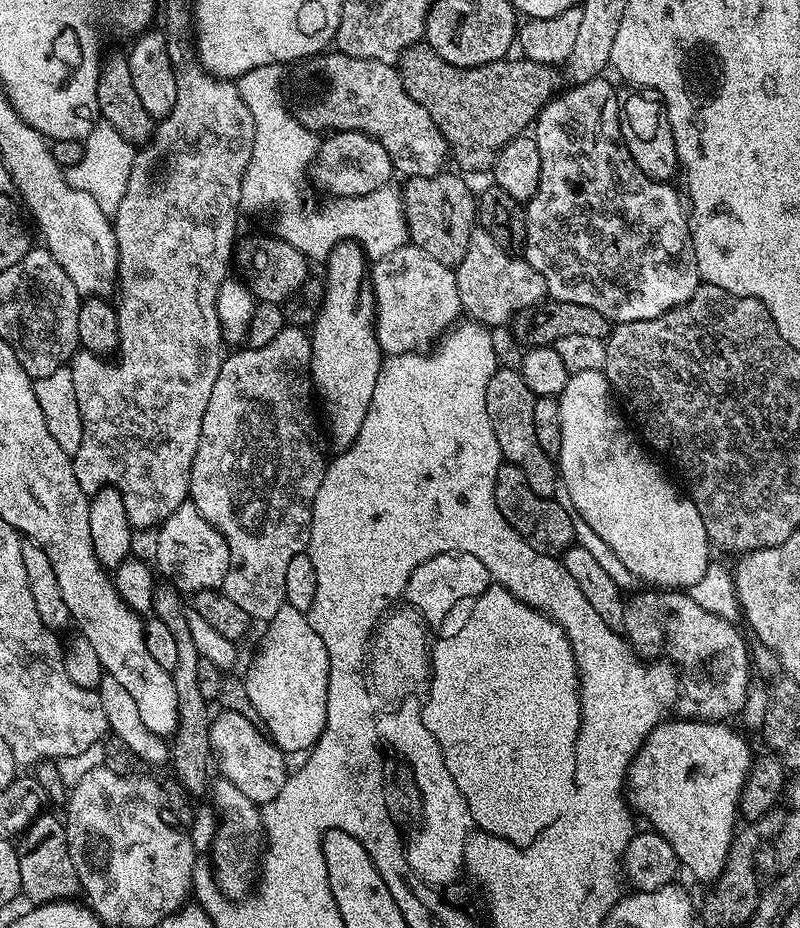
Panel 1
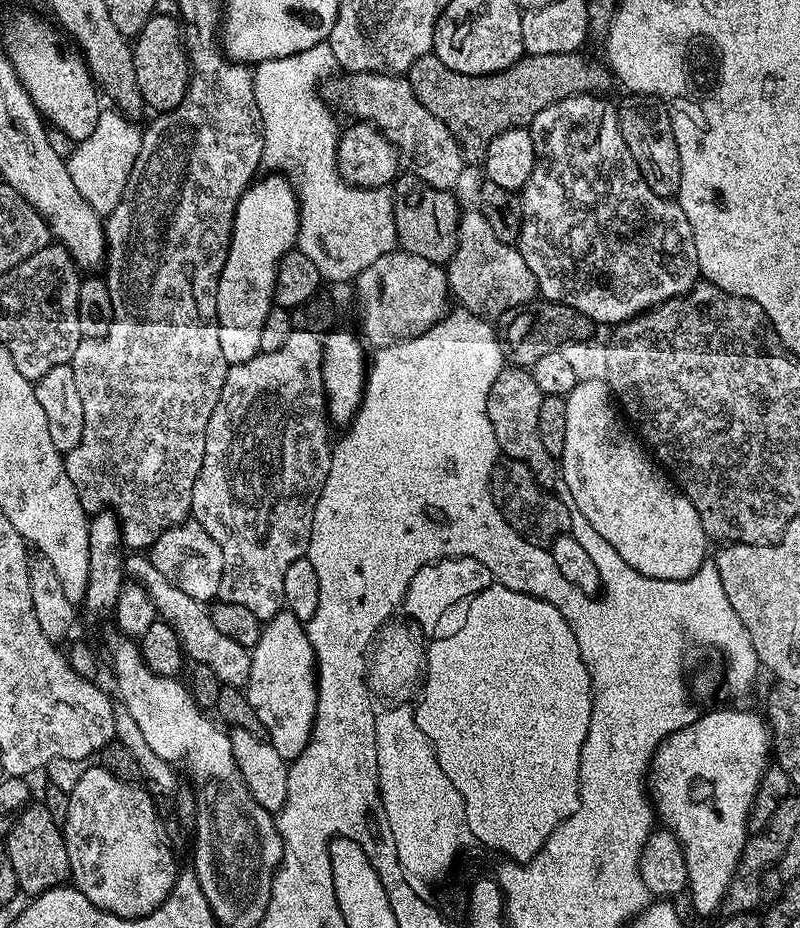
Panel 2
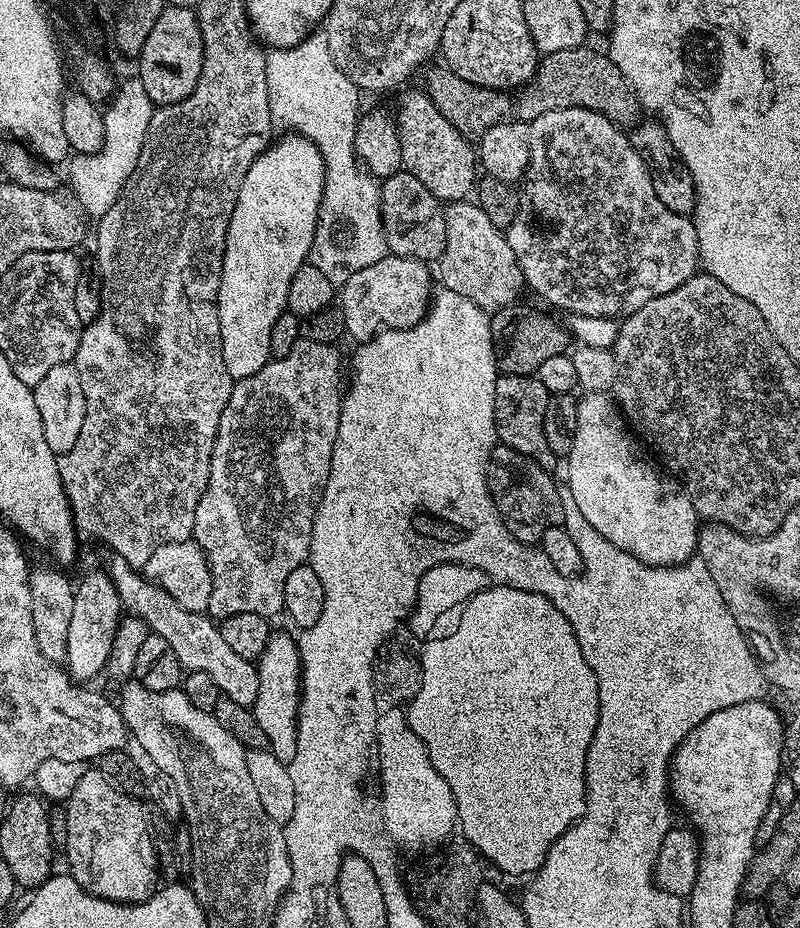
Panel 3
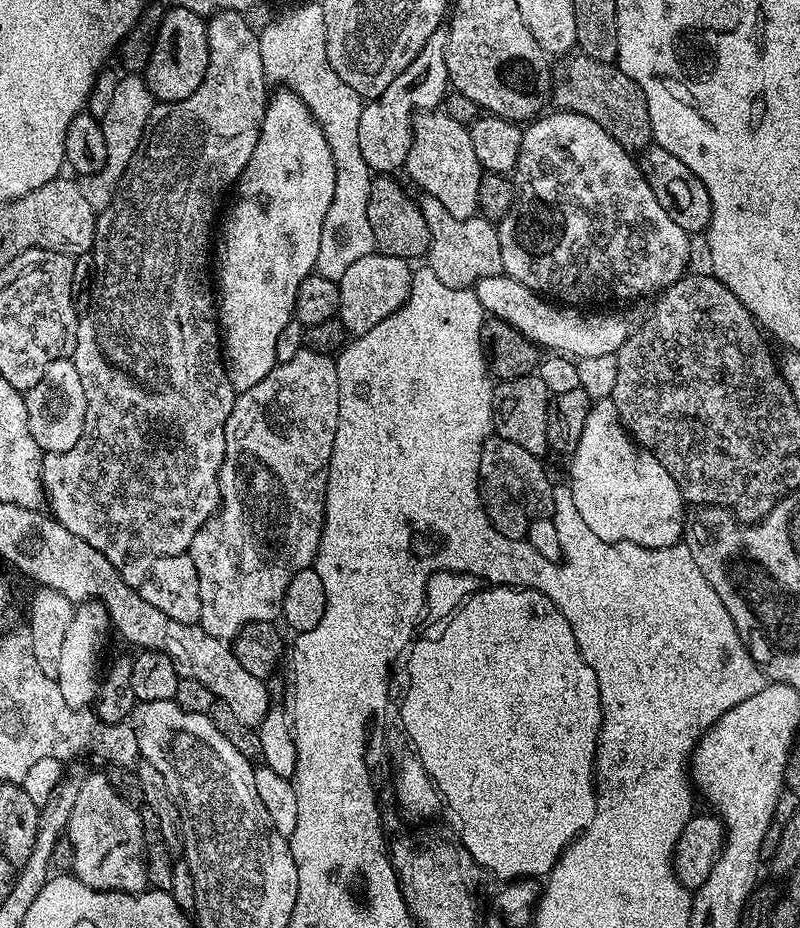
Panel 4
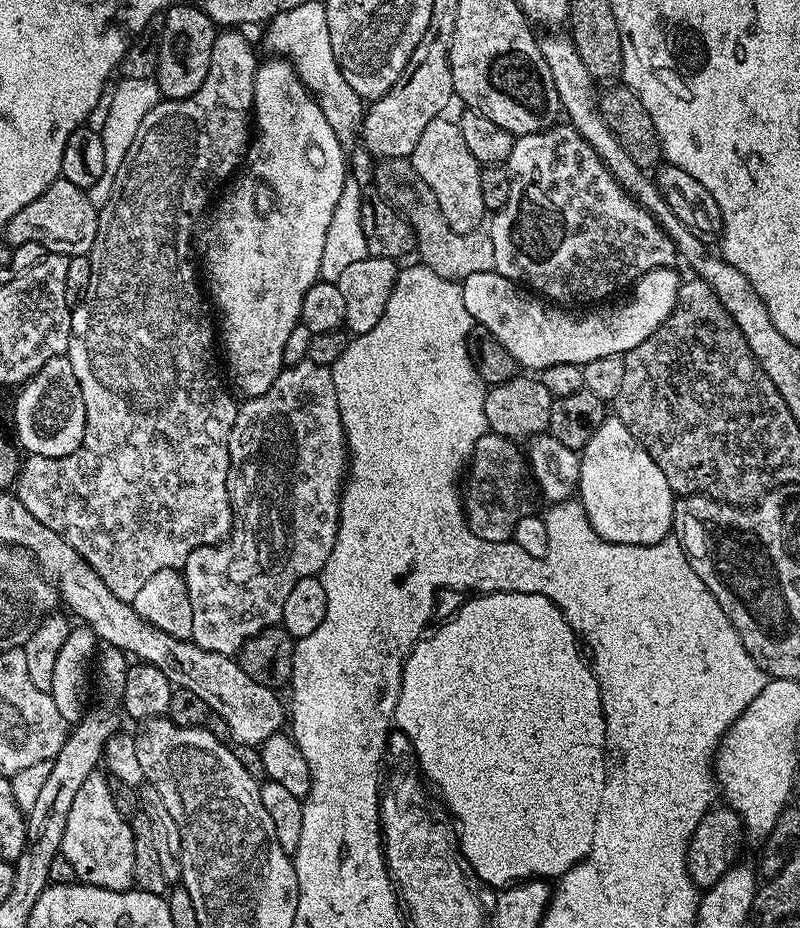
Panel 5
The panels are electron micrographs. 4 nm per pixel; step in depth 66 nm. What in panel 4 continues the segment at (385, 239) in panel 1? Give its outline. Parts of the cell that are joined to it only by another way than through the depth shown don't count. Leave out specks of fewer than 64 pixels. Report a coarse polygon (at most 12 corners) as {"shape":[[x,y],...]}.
{"shape":[[338,74],[296,76],[336,155],[314,272],[339,282],[376,248],[364,104]]}

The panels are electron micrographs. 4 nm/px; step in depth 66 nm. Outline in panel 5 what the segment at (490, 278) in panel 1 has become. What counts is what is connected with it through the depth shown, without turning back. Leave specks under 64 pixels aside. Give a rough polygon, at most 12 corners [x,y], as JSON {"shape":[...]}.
{"shape":[[411,159],[377,163],[375,191],[447,280],[495,269],[487,231],[455,232]]}

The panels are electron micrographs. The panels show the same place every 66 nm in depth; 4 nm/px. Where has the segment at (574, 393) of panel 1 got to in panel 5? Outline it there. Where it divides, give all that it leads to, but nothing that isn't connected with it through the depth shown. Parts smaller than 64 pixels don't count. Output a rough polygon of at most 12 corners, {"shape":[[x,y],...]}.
{"shape":[[615,414],[579,453],[578,499],[615,544],[669,539],[677,497]]}

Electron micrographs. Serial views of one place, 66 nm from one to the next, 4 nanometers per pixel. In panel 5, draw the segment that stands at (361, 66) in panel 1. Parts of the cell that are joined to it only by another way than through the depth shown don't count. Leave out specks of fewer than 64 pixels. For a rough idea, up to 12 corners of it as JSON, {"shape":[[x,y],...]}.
{"shape":[[436,116],[410,159],[455,232],[485,223],[482,165]]}

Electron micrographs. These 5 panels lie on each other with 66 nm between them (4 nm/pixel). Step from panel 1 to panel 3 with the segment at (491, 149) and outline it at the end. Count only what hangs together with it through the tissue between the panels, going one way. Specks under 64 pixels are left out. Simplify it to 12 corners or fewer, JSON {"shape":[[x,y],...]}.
{"shape":[[581,46],[541,55],[511,95],[452,69],[429,74],[438,114],[479,138],[504,120],[594,110],[635,125],[642,112],[622,70]]}

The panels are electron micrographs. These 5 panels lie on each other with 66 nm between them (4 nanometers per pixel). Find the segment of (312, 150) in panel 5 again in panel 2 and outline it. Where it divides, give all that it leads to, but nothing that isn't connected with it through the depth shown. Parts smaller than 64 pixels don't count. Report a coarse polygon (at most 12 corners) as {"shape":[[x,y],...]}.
{"shape":[[283,174],[236,207],[216,299],[228,365],[261,352],[300,201]]}

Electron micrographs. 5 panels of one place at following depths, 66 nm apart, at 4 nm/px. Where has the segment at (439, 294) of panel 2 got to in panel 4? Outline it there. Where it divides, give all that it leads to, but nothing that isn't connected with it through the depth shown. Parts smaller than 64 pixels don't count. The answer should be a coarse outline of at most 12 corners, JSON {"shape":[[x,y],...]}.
{"shape":[[379,250],[338,282],[349,337],[390,318],[412,289],[413,265]]}

